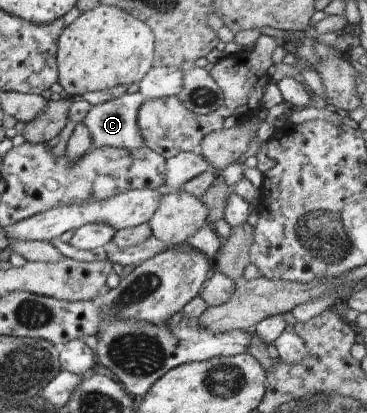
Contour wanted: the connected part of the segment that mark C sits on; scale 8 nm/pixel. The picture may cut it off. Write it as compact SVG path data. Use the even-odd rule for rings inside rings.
M136 91L93 106L83 124L90 132L94 148L144 147L144 138L138 128L138 110L144 102L142 94Z

